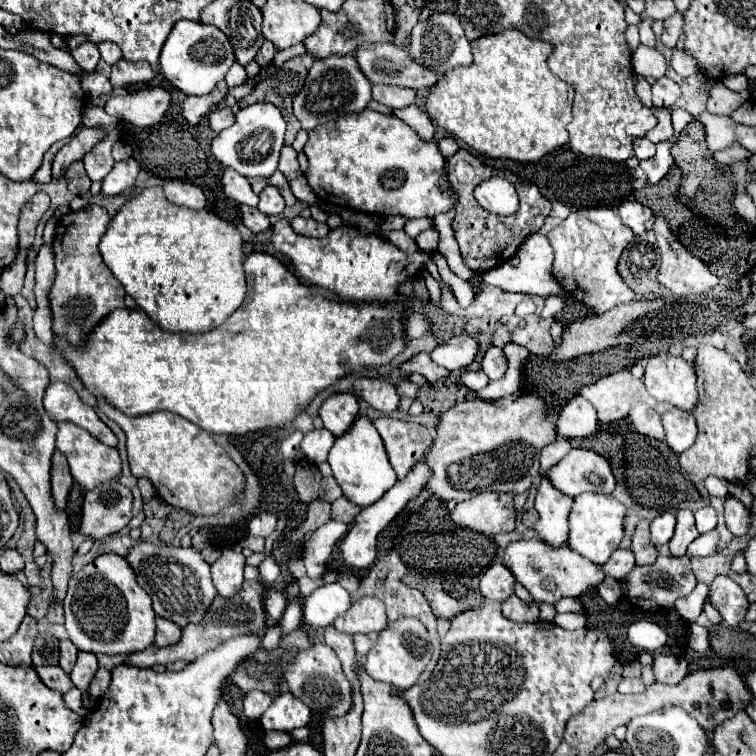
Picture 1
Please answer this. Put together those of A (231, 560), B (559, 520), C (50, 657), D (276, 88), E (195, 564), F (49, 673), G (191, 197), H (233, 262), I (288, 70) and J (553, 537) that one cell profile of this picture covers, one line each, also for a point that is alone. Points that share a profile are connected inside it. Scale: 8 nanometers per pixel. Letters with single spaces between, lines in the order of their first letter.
A
B J
C
D I
E
F
G
H

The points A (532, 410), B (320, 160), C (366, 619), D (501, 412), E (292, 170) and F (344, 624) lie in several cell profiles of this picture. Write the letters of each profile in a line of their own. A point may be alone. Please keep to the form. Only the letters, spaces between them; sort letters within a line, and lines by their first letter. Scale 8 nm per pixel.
A D
B
C F
E

